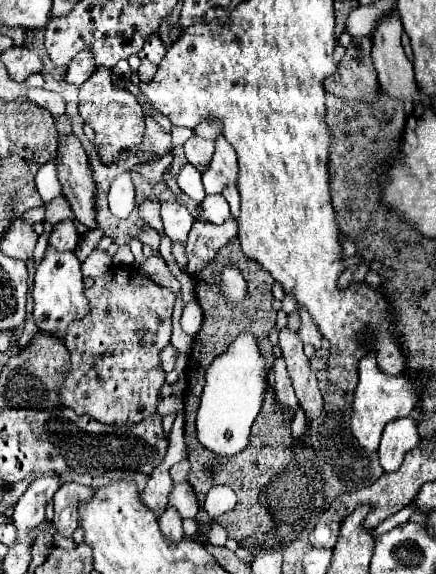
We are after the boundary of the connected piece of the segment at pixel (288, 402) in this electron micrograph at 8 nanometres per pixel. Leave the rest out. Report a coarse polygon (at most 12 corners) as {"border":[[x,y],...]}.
{"border":[[284,358],[274,364],[274,394],[280,406],[298,410]]}

